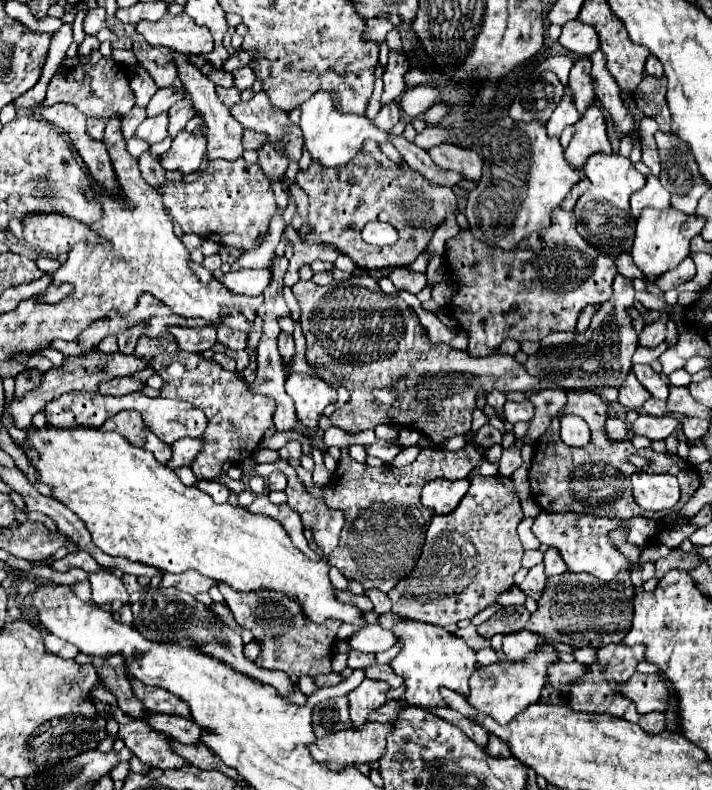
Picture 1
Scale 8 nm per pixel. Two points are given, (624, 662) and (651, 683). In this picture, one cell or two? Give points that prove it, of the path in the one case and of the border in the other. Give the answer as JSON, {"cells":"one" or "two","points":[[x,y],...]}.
{"cells":"two","points":[[637,672],[619,687],[619,691],[625,697],[634,701],[636,710],[640,714],[646,715],[652,712],[665,713]]}

